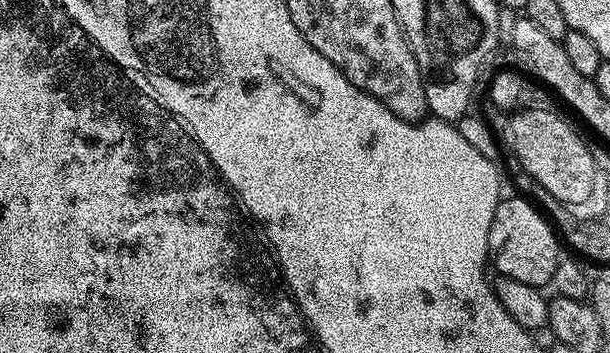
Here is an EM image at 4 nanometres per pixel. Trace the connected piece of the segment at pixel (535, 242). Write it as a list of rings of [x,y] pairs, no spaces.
[[[521,195],[516,196],[497,202],[497,210],[491,219],[489,231],[489,261],[502,277],[510,277],[519,283],[538,287],[548,286],[555,275],[559,260],[558,234],[547,220],[546,214],[532,200]]]

